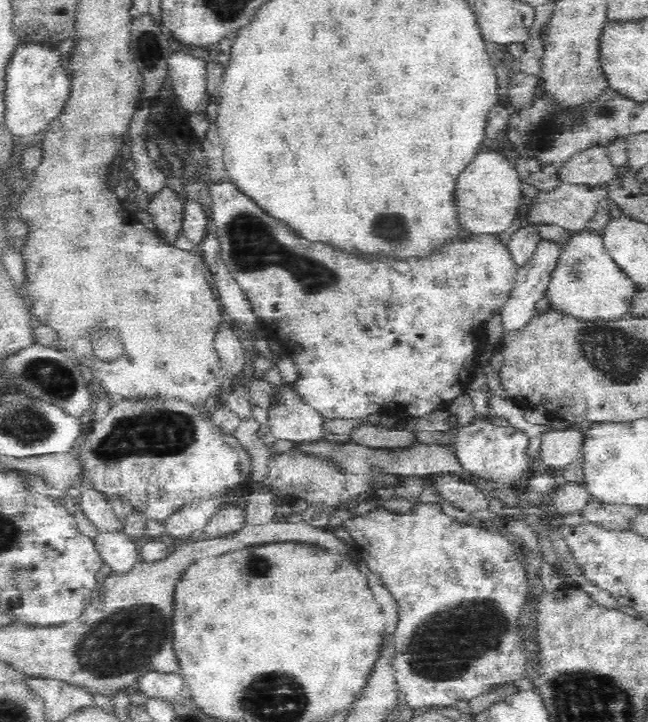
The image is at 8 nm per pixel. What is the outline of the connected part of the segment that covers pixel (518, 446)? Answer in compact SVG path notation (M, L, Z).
M492 417L470 423L456 432L453 445L457 450L457 457L464 469L486 481L514 483L520 485L520 478L525 472L531 472L532 464L527 453L528 439L520 429L511 425L502 427L491 422Z

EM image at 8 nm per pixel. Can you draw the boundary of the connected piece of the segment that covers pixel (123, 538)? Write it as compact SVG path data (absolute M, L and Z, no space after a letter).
M120 528L114 529L103 529L98 532L98 535L93 539L94 546L98 550L98 554L104 563L111 567L111 570L116 572L126 572L128 568L131 567L138 558L138 553L136 551L136 544L132 542L132 537L130 532L124 532Z

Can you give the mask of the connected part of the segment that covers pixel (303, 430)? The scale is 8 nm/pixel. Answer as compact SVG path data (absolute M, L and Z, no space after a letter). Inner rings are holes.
M270 383L270 405L267 406L266 412L267 424L271 428L271 433L280 440L311 443L323 438L323 416L303 399L292 383L289 383L288 386Z

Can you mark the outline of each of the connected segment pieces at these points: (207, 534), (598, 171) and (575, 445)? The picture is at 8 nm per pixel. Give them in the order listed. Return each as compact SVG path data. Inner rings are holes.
M228 504L220 509L204 525L204 528L192 532L186 537L181 538L182 542L196 542L197 540L208 540L214 537L223 537L227 534L236 532L236 530L246 525L244 509L239 504Z
M592 147L570 157L558 167L562 183L596 187L609 183L615 177L616 167L610 164L607 148Z
M580 428L553 430L540 436L540 462L545 467L562 470L579 458L582 444Z

